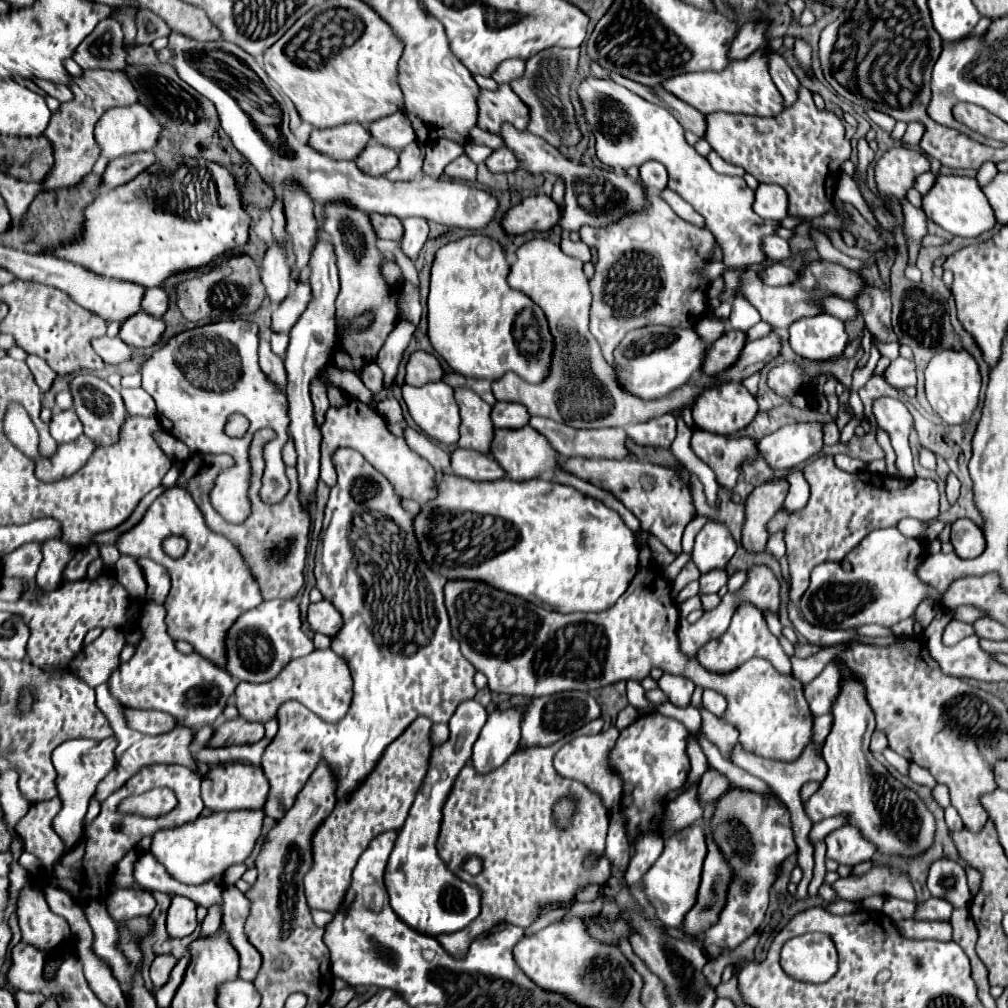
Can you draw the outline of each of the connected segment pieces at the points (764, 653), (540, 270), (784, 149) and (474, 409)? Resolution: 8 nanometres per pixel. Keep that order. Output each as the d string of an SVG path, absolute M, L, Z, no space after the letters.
M740 606L740 610L736 610L736 614L734 614L734 618L732 618L732 622L728 626L728 630L720 638L710 640L704 646L700 646L700 650L696 654L698 662L706 670L712 670L712 672L730 672L730 670L734 670L736 666L740 666L744 662L748 662L754 656L762 656L764 660L768 660L772 666L776 666L776 670L780 670L780 674L792 672L790 660L784 654L780 642L768 630L768 624L766 624L764 616L758 610L754 610L754 606Z
M534 238L516 250L516 262L510 266L508 284L514 290L528 294L544 310L556 344L552 358L552 378L548 382L528 384L520 382L516 374L506 374L506 378L500 378L500 382L492 384L496 400L518 402L528 408L530 416L544 416L554 422L564 422L572 428L622 428L630 422L646 422L670 412L672 408L684 406L686 400L694 400L706 390L708 384L716 380L714 376L702 374L696 382L690 380L680 390L670 392L670 402L668 396L644 402L640 398L632 398L632 394L624 394L624 390L612 382L612 368L600 354L600 346L588 330L592 294L588 290L588 278L582 272L582 262L564 254L560 246L550 240Z
M800 86L798 100L774 118L716 112L708 114L706 122L706 140L726 162L742 166L764 184L778 184L788 190L788 212L792 216L816 218L830 212L834 186L840 178L840 162L850 158L852 146L844 138L842 122L828 110L816 110L810 90Z
M454 388L454 398L460 408L460 448L472 448L478 452L488 452L492 440L492 420L490 420L490 404L486 404L474 390L470 388Z

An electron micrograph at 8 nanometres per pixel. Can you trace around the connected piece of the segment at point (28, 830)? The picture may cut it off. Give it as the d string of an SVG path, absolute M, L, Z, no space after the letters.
M58 796L52 800L36 802L16 824L16 832L24 838L26 852L34 854L44 870L52 868L60 860L60 854L64 854L66 850L64 840L52 830L52 820L60 812L60 808L62 802Z

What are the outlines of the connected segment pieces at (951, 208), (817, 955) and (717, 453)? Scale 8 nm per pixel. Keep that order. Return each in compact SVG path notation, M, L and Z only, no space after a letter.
M936 176L930 192L922 196L922 210L926 218L934 220L940 228L960 238L976 238L996 224L992 208L988 208L988 200L984 198L976 178L966 176Z
M814 932L790 938L782 946L780 964L788 976L804 982L826 982L836 972L838 956L832 938Z
M700 428L692 430L690 448L702 462L706 462L714 470L718 486L726 490L734 490L742 466L756 462L756 458L760 456L756 438L728 438L704 432Z

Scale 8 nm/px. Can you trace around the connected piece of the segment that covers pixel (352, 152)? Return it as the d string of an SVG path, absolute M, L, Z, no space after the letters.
M354 122L328 130L314 130L308 138L308 146L334 160L354 160L364 150L368 140L368 130Z

